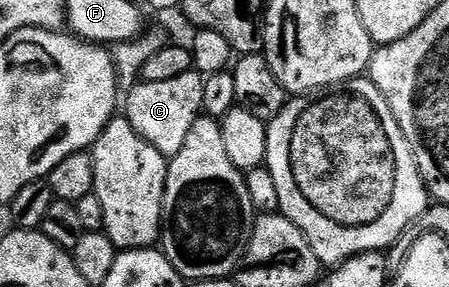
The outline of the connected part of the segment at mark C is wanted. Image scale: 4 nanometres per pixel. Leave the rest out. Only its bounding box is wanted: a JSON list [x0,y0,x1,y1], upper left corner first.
[124,69,204,157]

